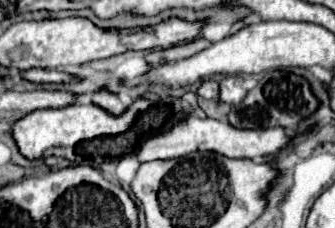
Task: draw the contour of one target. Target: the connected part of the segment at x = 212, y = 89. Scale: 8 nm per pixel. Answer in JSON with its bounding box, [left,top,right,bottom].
[198,80,220,98]

